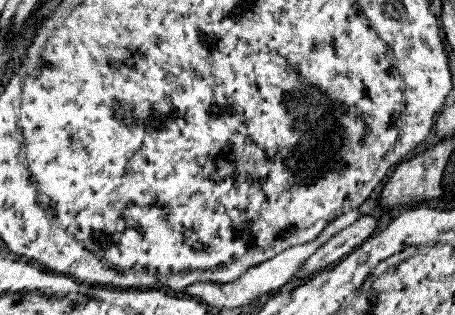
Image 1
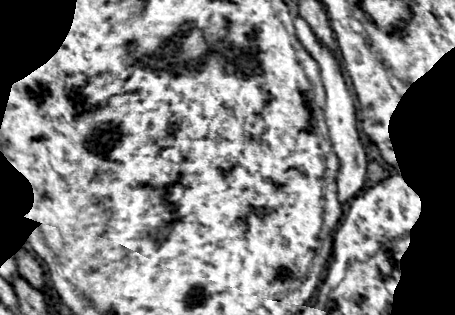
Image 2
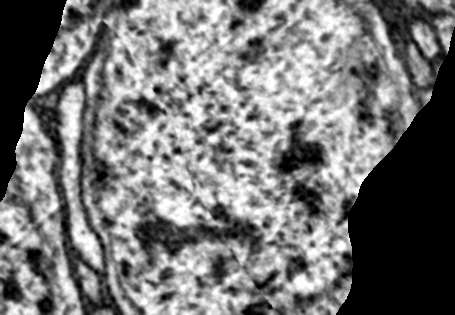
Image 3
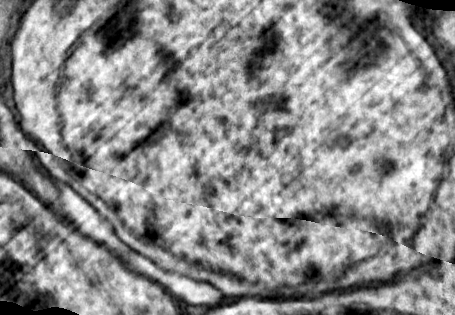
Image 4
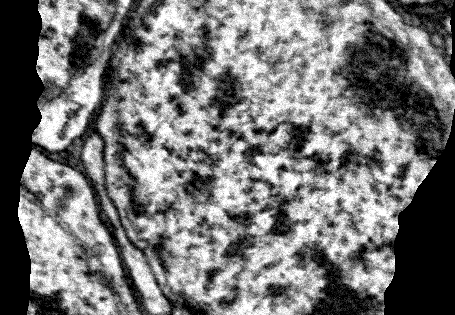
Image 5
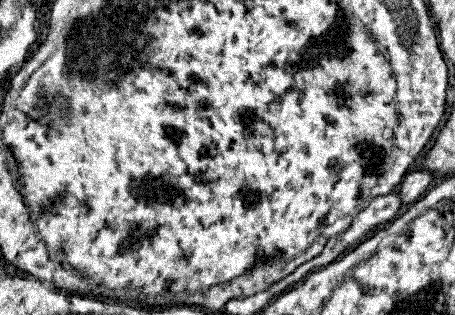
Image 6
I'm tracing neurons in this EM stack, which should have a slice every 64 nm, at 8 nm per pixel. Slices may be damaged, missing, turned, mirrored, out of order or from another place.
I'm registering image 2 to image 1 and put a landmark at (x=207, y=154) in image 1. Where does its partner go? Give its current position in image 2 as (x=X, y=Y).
(x=212, y=160)

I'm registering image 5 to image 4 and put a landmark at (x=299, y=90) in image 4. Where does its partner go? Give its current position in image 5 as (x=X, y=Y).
(x=315, y=118)

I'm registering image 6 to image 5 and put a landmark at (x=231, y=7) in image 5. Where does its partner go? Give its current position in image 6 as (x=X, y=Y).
(x=71, y=201)

